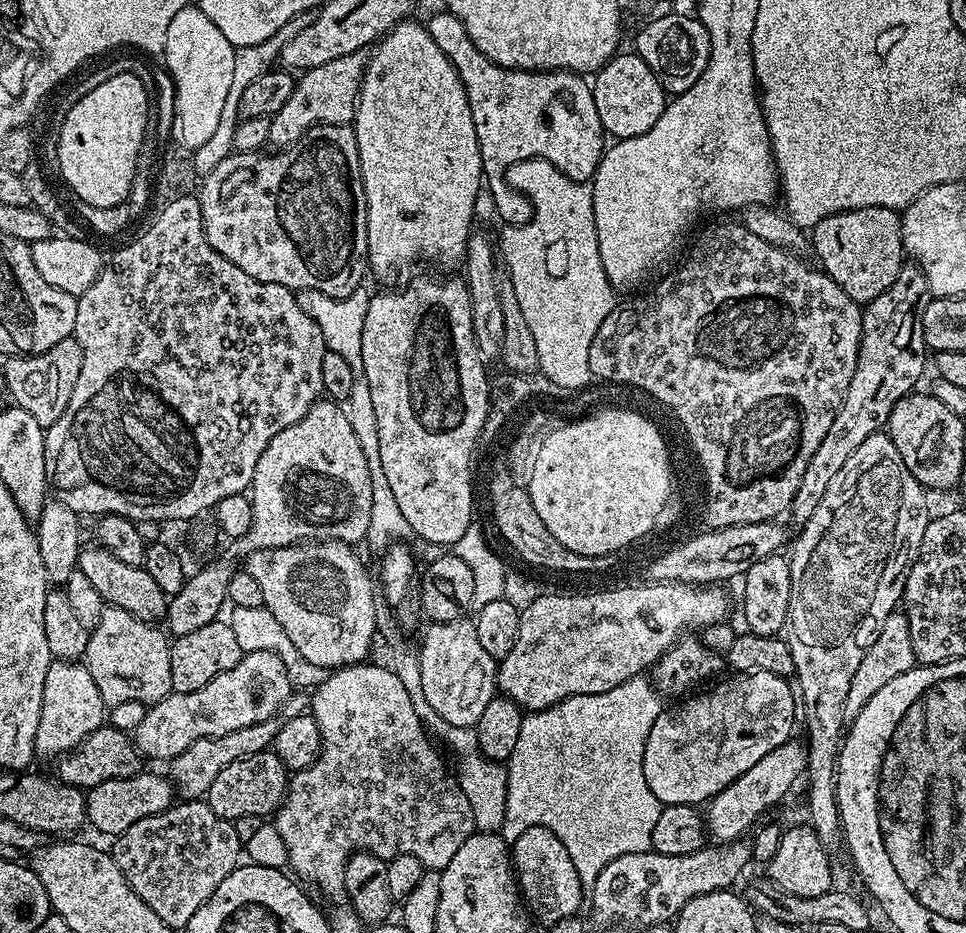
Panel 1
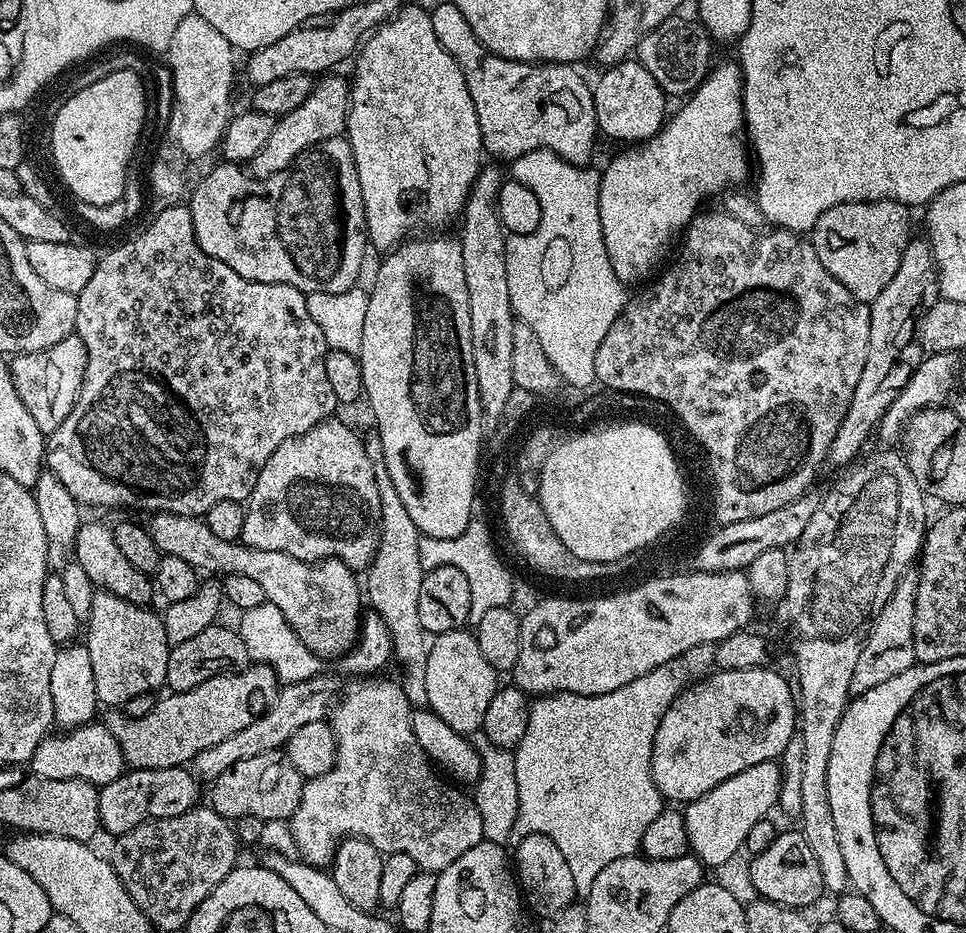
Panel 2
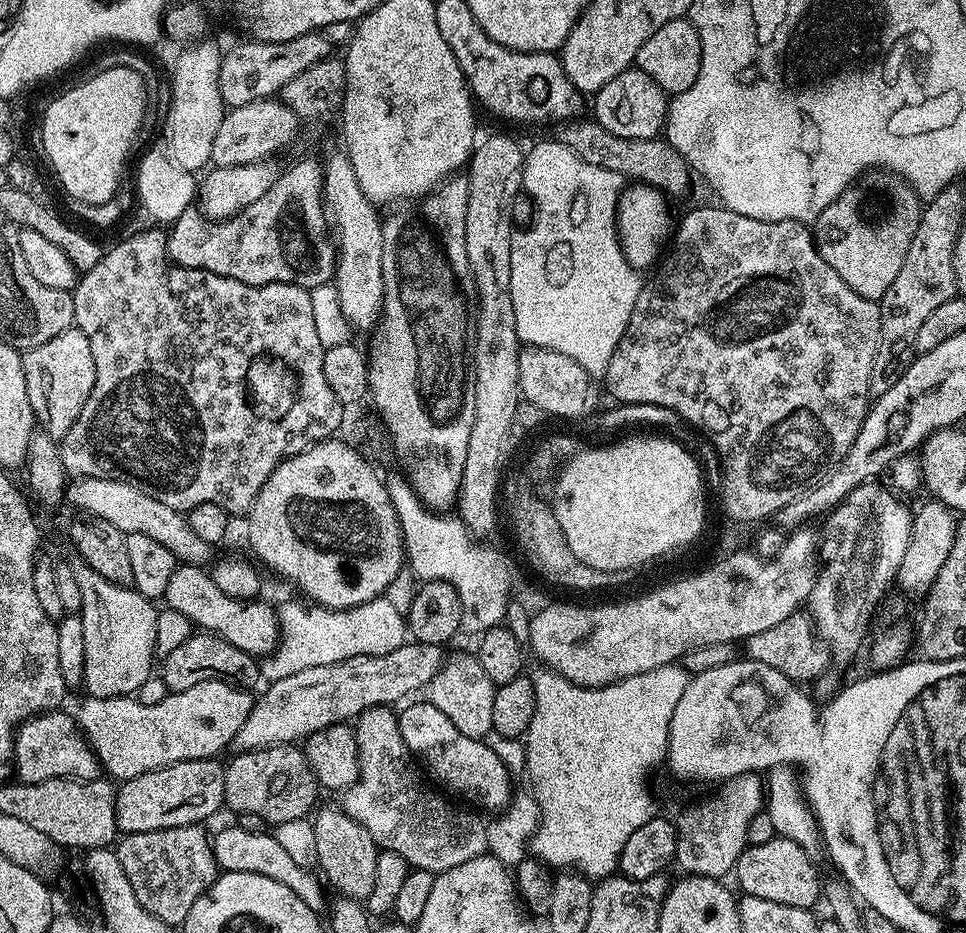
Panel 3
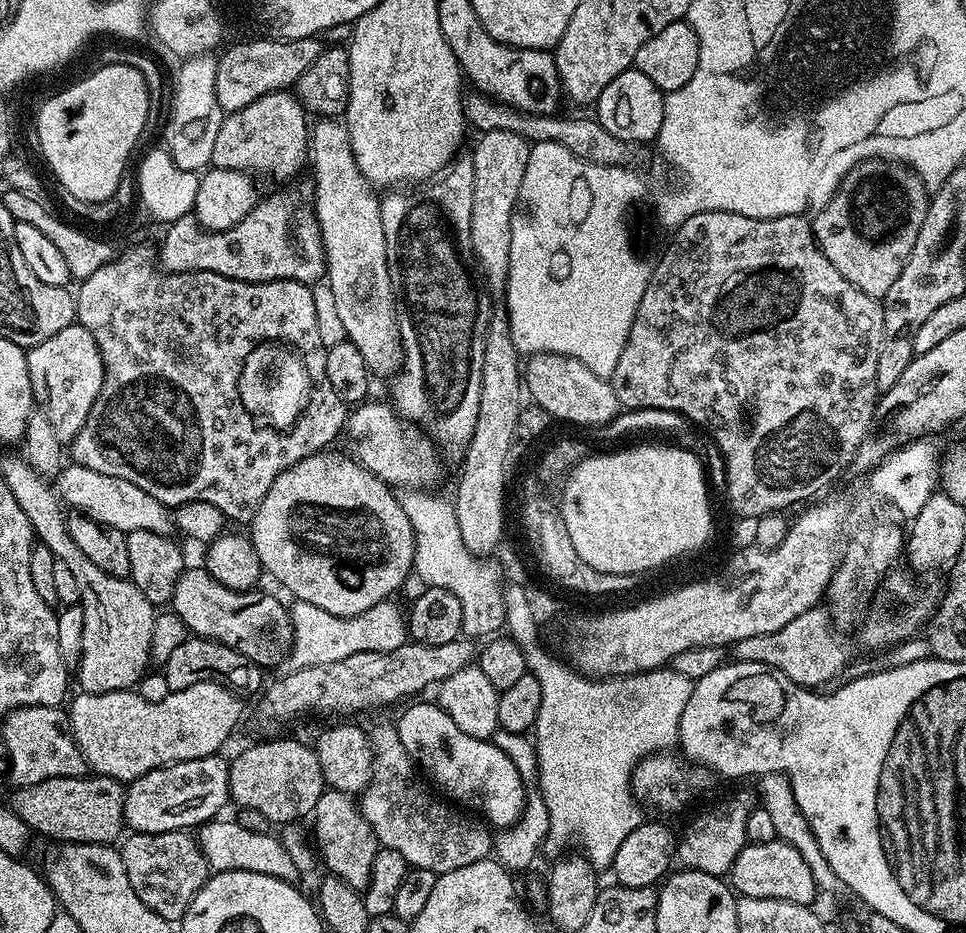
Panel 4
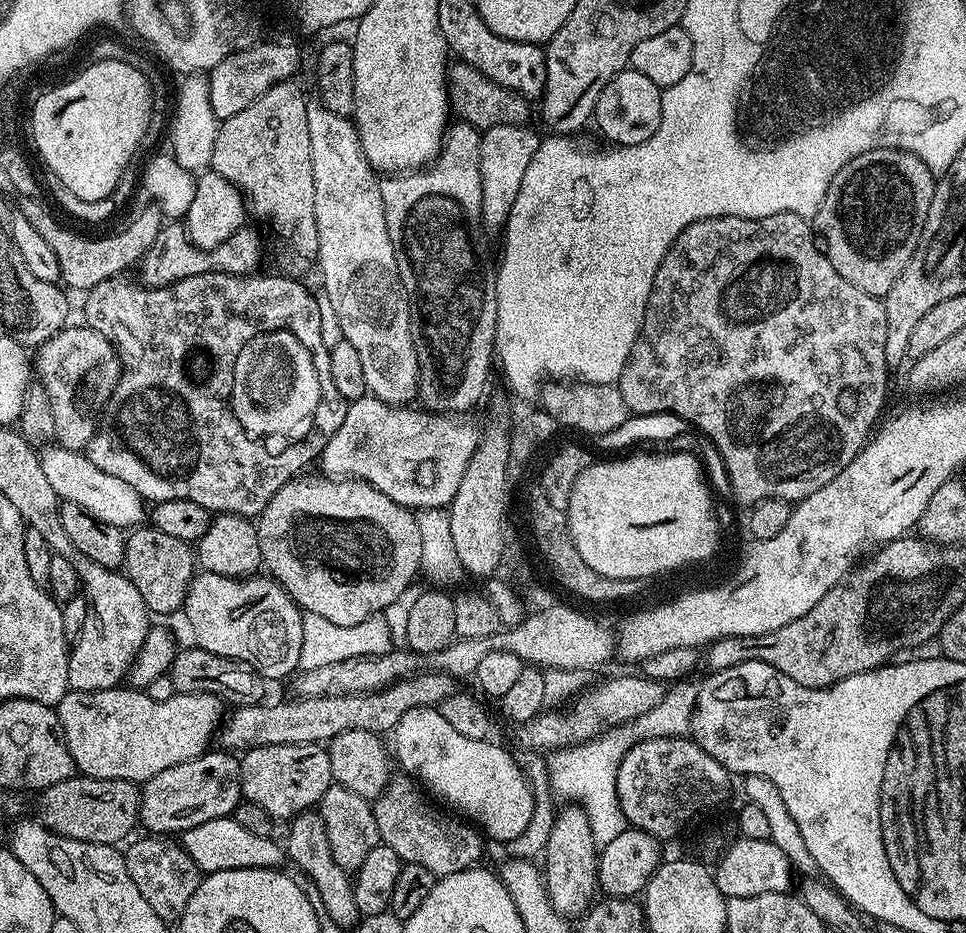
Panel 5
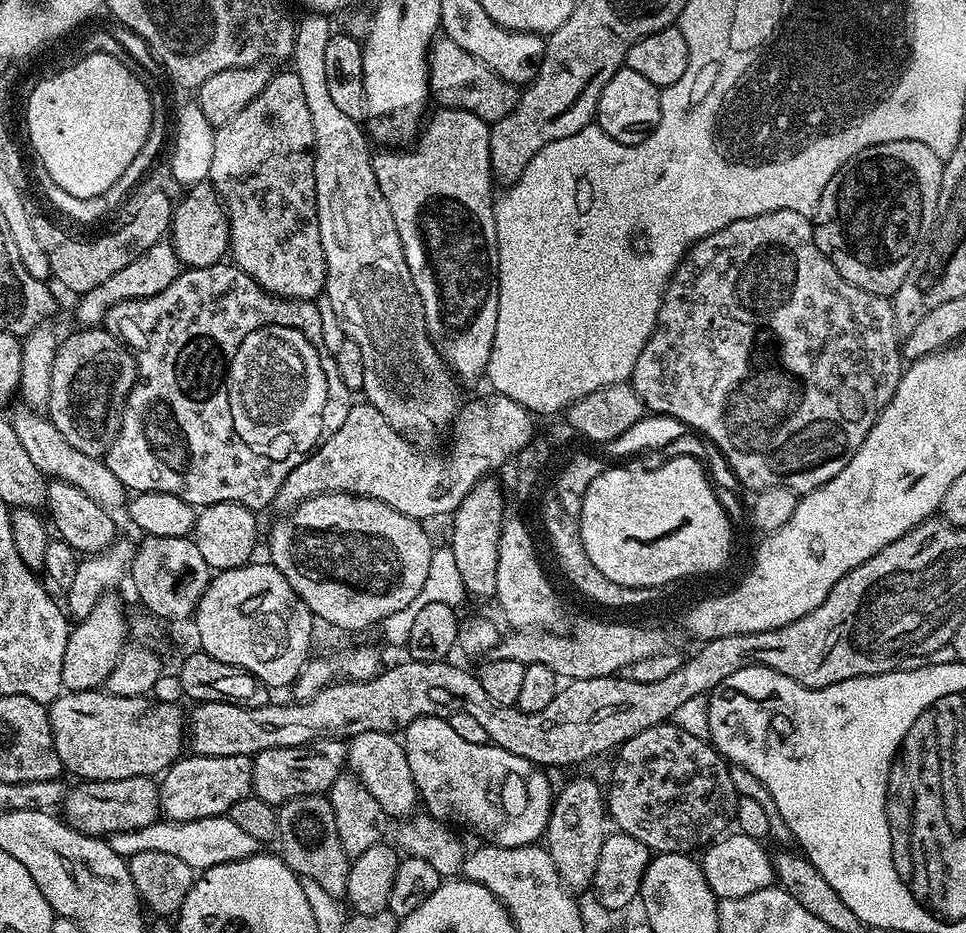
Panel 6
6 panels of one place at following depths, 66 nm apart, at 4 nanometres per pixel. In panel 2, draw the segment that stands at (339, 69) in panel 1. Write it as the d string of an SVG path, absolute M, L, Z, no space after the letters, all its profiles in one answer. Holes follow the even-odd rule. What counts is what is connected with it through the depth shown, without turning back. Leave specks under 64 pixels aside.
M324 74L313 83L312 92L298 106L298 110L290 110L290 114L276 120L270 138L266 138L266 146L254 154L250 162L251 175L263 178L274 174L278 170L286 170L296 163L300 153L318 144L322 140L329 140L341 135L348 127L348 105L350 103L350 84L347 79L336 74Z

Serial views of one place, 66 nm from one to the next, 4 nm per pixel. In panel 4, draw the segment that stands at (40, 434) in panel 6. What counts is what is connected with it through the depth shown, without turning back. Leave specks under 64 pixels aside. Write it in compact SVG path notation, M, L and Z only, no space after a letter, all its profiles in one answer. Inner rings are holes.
M68 462L55 476L54 488L69 509L84 512L106 526L114 526L114 530L122 530L126 534L134 530L150 530L163 536L173 535L174 525L169 505L158 502L158 498L150 498L146 490L138 490L138 486L134 486L134 482L126 482L126 478L98 474L98 470Z

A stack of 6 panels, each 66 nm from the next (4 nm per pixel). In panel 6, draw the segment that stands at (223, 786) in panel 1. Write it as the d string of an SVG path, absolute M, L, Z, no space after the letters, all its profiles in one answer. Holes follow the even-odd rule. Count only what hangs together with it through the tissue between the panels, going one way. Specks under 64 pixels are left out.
M325 738L302 746L262 750L252 757L253 793L262 798L262 802L273 806L281 806L303 796L319 796L327 793L334 778L345 771L347 758L348 749L345 741L340 738Z

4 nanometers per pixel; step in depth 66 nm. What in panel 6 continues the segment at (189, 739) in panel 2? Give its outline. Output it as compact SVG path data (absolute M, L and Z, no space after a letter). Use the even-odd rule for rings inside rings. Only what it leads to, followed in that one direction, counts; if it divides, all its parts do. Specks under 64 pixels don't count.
M106 690L90 692L65 691L47 705L54 746L62 762L64 772L73 772L76 778L85 780L117 780L135 776L159 777L173 762L180 759L186 744L186 716L180 713L181 705L161 704L148 696L122 698Z

